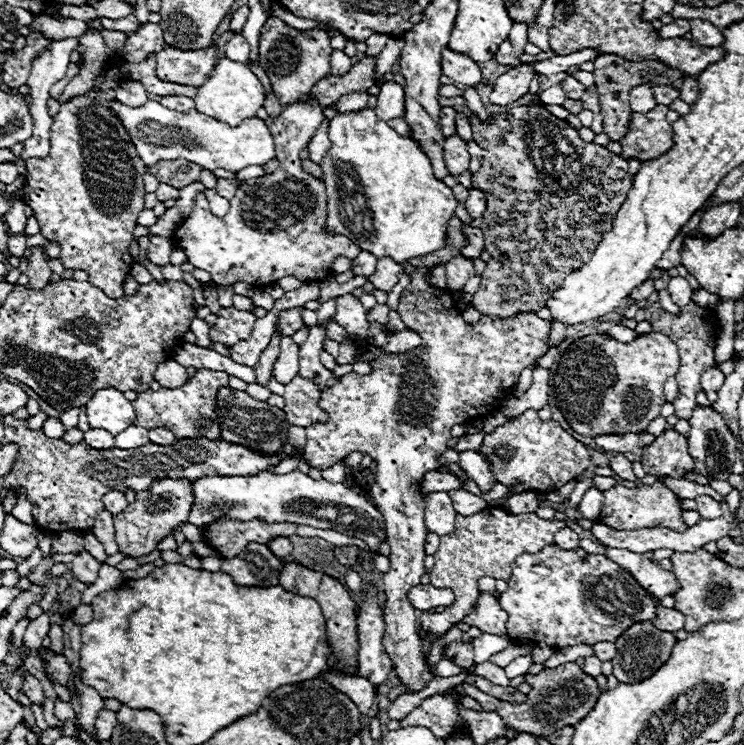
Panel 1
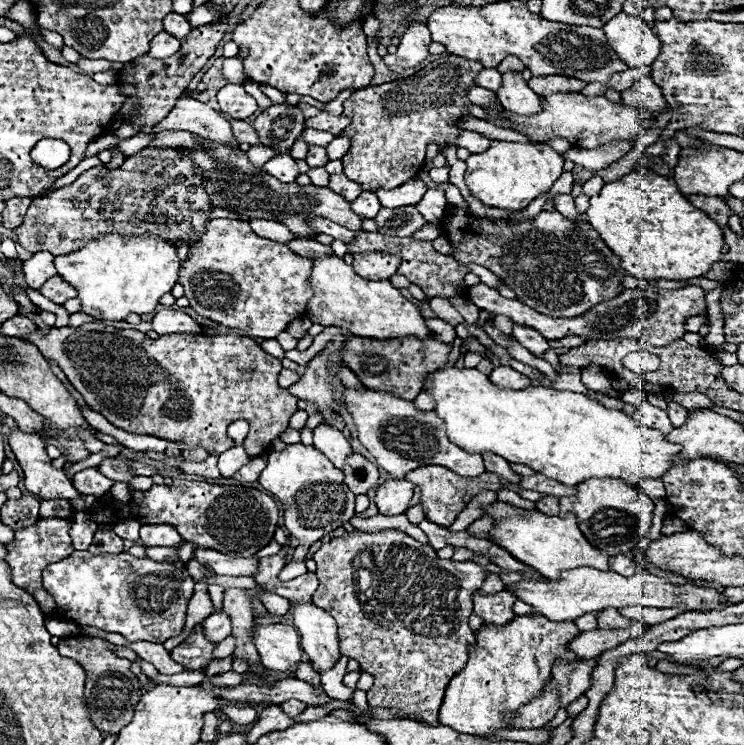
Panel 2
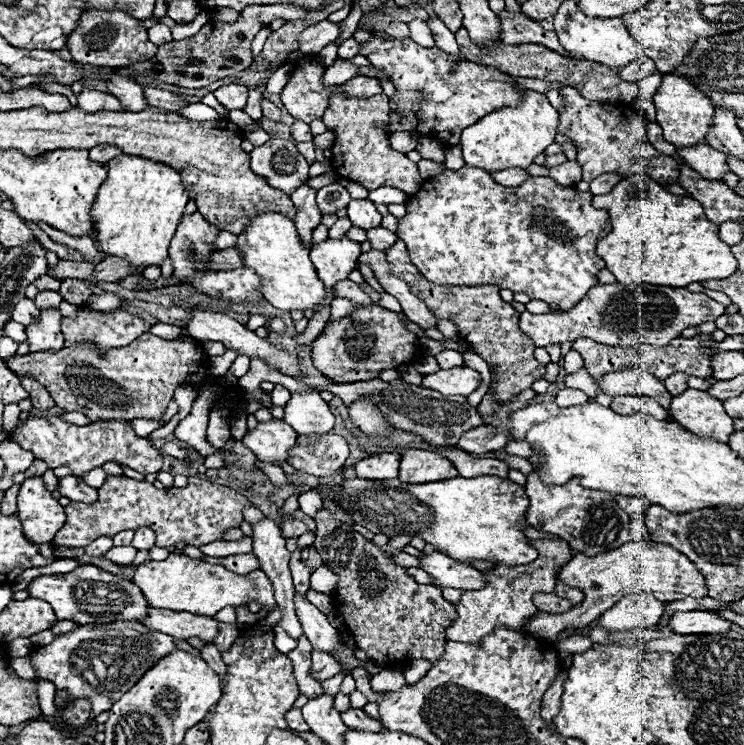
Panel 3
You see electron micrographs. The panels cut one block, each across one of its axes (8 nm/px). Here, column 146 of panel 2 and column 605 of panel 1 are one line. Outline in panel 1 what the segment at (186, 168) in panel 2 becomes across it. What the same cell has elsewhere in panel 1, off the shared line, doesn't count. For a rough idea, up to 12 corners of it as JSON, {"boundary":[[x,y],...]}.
{"boundary":[[542,104],[482,122],[472,306],[546,308],[632,188]]}

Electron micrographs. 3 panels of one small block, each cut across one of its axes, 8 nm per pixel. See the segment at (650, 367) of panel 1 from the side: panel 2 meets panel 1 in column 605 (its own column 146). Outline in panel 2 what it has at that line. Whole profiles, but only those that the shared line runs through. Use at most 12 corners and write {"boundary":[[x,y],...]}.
{"boundary":[[34,330],[130,434],[248,456],[298,398],[252,338]]}

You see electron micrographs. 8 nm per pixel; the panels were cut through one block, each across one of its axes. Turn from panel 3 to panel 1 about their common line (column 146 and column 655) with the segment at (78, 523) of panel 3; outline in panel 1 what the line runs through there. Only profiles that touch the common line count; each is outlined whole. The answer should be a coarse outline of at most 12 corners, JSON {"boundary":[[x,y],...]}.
{"boundary":[[662,486],[604,490],[600,524],[684,532],[678,496]]}

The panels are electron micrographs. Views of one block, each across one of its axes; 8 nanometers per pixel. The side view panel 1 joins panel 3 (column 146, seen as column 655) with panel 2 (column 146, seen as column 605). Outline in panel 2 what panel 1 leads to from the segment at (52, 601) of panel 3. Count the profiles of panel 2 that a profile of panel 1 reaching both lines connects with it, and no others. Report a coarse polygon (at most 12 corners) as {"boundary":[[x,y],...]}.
{"boundary":[[76,550],[42,584],[62,618],[128,642],[182,632],[180,560]]}

